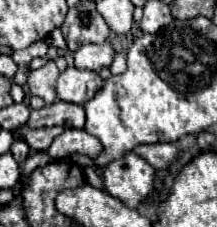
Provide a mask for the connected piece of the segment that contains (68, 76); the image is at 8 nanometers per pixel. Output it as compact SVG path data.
M67 67L57 79L57 97L67 103L85 105L89 97L93 99L101 87L103 79L99 77L99 73L89 69Z

